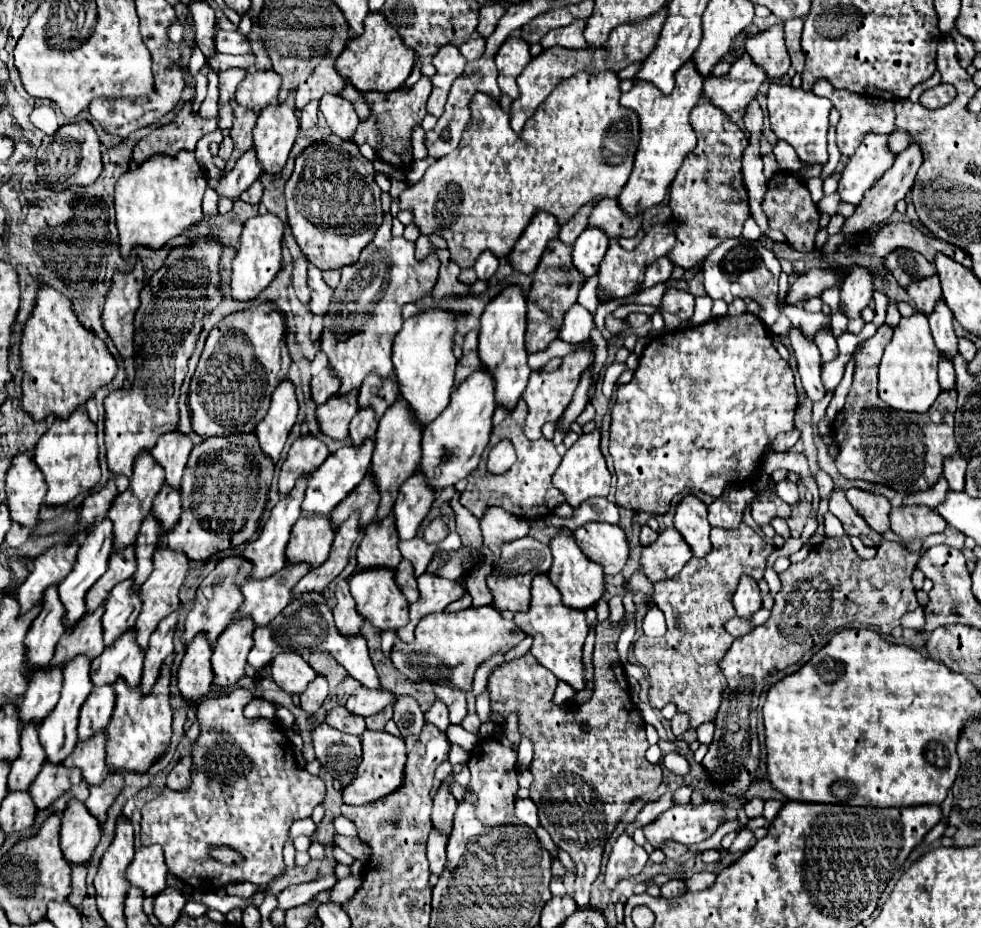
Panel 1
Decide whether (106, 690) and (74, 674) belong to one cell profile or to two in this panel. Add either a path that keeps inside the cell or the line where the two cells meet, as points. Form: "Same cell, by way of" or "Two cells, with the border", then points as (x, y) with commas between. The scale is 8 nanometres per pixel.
Two cells, with the border (79, 741), (77, 730), (79, 714), (95, 686)

